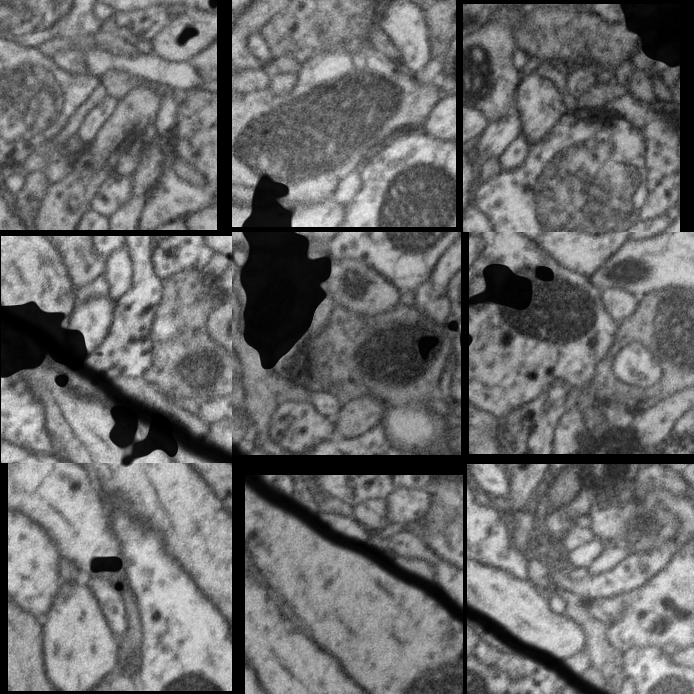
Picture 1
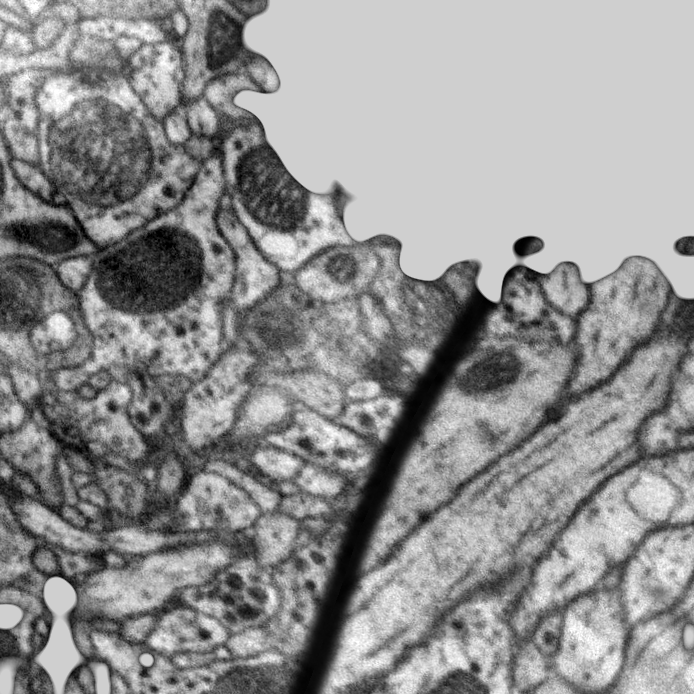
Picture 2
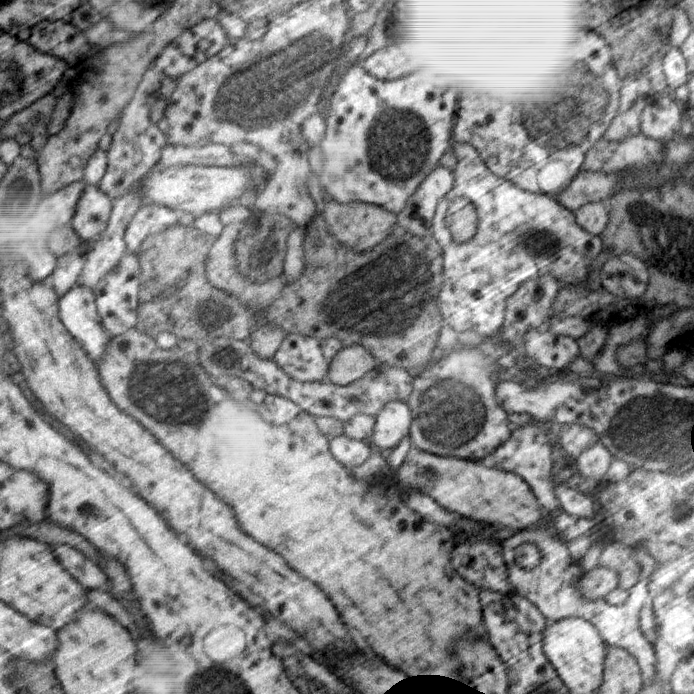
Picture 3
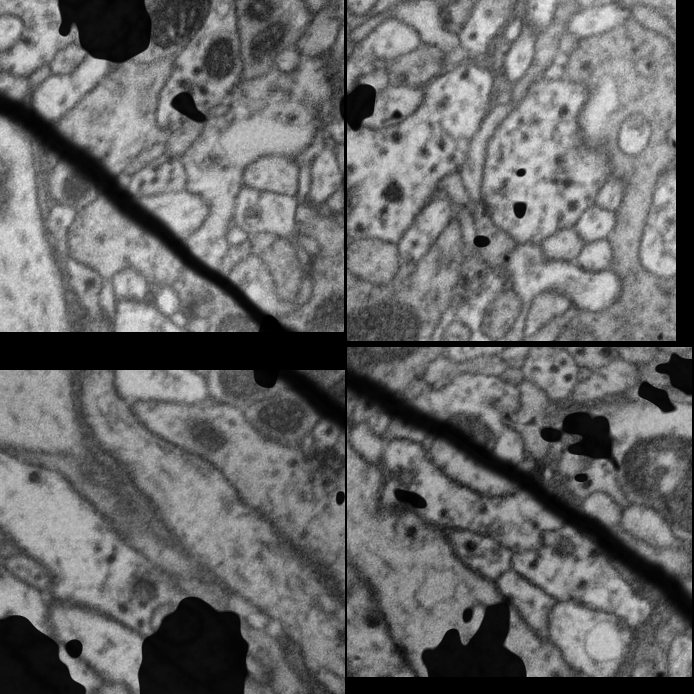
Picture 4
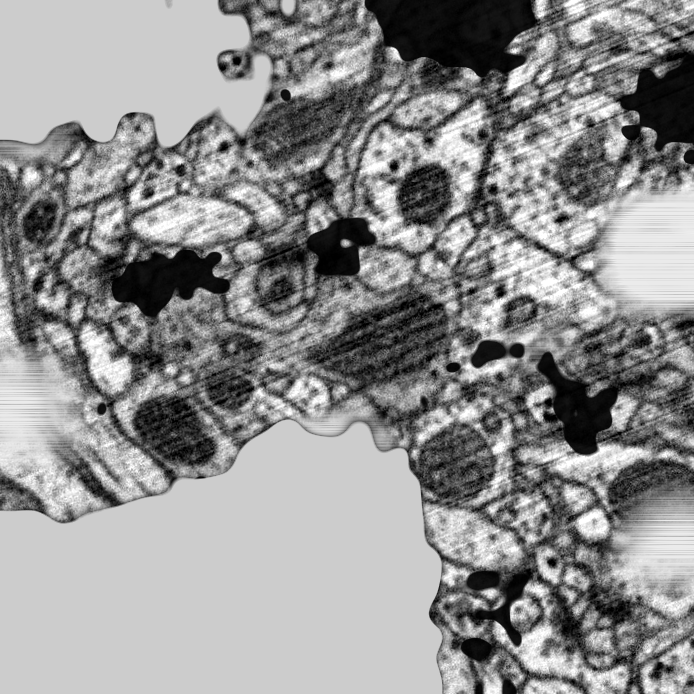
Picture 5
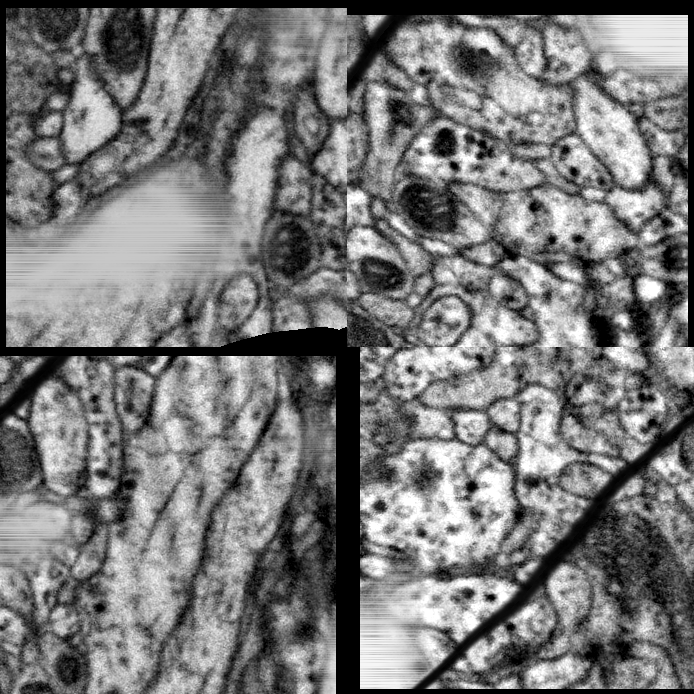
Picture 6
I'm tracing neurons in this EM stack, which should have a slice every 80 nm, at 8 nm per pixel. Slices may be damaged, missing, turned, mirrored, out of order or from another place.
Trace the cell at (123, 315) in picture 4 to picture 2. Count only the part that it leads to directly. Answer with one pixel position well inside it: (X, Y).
(562, 282)

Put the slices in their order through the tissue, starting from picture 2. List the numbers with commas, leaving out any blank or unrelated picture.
2, 1, 3, 5, 6, 4

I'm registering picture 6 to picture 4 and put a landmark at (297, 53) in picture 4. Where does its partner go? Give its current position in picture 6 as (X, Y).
(407, 79)

